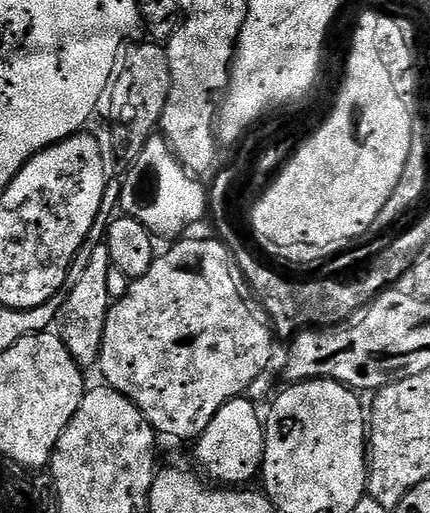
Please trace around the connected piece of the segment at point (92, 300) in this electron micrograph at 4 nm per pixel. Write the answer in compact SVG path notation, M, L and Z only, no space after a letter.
M98 242L89 258L88 264L83 268L78 280L69 287L69 294L65 298L64 302L59 303L57 318L55 320L54 330L57 332L61 341L64 342L64 346L68 348L68 352L72 354L72 358L79 367L86 370L95 367L98 363L100 346L103 345L104 336L104 324L107 321L107 314L110 312L110 306L112 299L108 294L107 279L108 270L111 264L111 255L108 252L108 248L104 242Z

